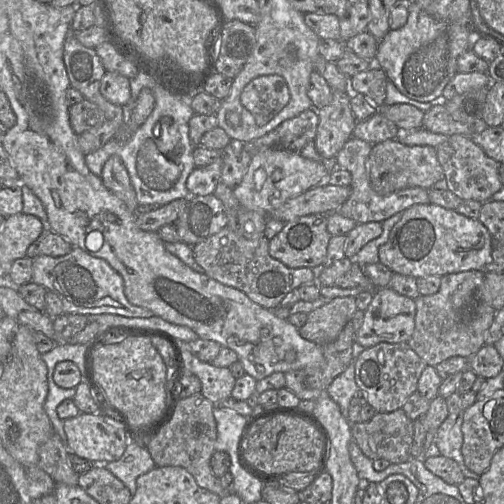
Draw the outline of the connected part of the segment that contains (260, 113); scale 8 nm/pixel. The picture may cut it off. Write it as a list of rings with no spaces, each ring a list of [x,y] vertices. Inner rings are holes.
[[[276,74],[251,80],[240,95],[241,104],[253,115],[258,126],[264,126],[289,102],[290,91],[285,79]]]

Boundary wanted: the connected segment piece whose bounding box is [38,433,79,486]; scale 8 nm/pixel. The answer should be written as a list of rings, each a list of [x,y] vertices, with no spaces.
[[[54,433],[39,449],[38,464],[55,483],[78,485],[79,474],[74,471],[68,453],[58,434]]]

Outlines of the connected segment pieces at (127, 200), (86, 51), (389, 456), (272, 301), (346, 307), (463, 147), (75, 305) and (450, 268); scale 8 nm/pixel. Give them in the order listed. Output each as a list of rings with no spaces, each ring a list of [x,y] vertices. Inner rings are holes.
[[[117,154],[112,155],[105,162],[101,179],[104,186],[120,198],[130,211],[136,215],[139,214],[136,193],[131,184],[129,174]]]
[[[71,32],[64,42],[63,60],[70,86],[78,90],[84,99],[95,103],[103,111],[106,120],[110,120],[120,128],[123,125],[122,106],[109,102],[100,92],[100,82],[106,71],[95,49],[83,46]]]
[[[402,409],[377,412],[367,422],[351,424],[352,439],[371,460],[384,459],[401,464],[411,458],[414,426]]]
[[[229,226],[224,227],[218,233],[216,233],[216,234],[212,235],[211,237],[207,238],[206,240],[194,245],[192,247],[192,250],[193,250],[195,261],[203,268],[204,273],[207,276],[209,276],[210,278],[212,278],[212,279],[214,279],[214,280],[216,280],[224,285],[231,286],[233,288],[236,288],[236,289],[244,292],[253,302],[255,302],[255,303],[259,304],[260,306],[262,306],[266,309],[269,309],[269,310],[272,310],[277,306],[280,306],[280,302],[290,291],[297,289],[302,285],[317,282],[318,281],[318,271],[323,269],[322,265],[318,268],[306,268],[306,267],[289,268],[289,267],[285,266],[283,263],[281,263],[280,261],[278,261],[270,256],[270,254],[269,254],[269,240],[266,238],[266,236],[263,235],[257,239],[248,239],[248,238],[245,238],[245,237],[239,235],[238,233],[236,233]]]
[[[336,297],[309,312],[299,333],[304,339],[318,345],[328,344],[339,336],[357,310],[354,297]]]
[[[454,134],[435,149],[448,190],[462,200],[484,203],[491,200],[492,196],[503,187],[499,173],[500,163],[487,156],[471,137]]]
[[[73,247],[68,254],[60,257],[47,255],[35,257],[32,282],[57,294],[66,314],[115,314],[131,318],[148,318],[154,315],[152,311],[129,302],[124,293],[122,276],[108,262],[78,247]]]
[[[435,204],[413,205],[402,212],[400,220],[394,225],[390,232],[388,241],[379,247],[378,256],[380,263],[388,267],[395,274],[411,276],[415,279],[424,278],[428,276],[442,277],[447,274],[460,273],[469,270],[478,270],[485,272],[486,266],[492,262],[491,236],[488,229],[478,219],[466,217],[458,213],[456,210],[445,209]]]

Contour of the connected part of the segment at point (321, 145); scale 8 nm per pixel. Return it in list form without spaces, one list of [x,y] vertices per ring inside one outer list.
[[[333,91],[329,105],[315,109],[319,123],[315,147],[324,159],[335,159],[345,143],[353,136],[357,120],[350,108],[351,92]]]

